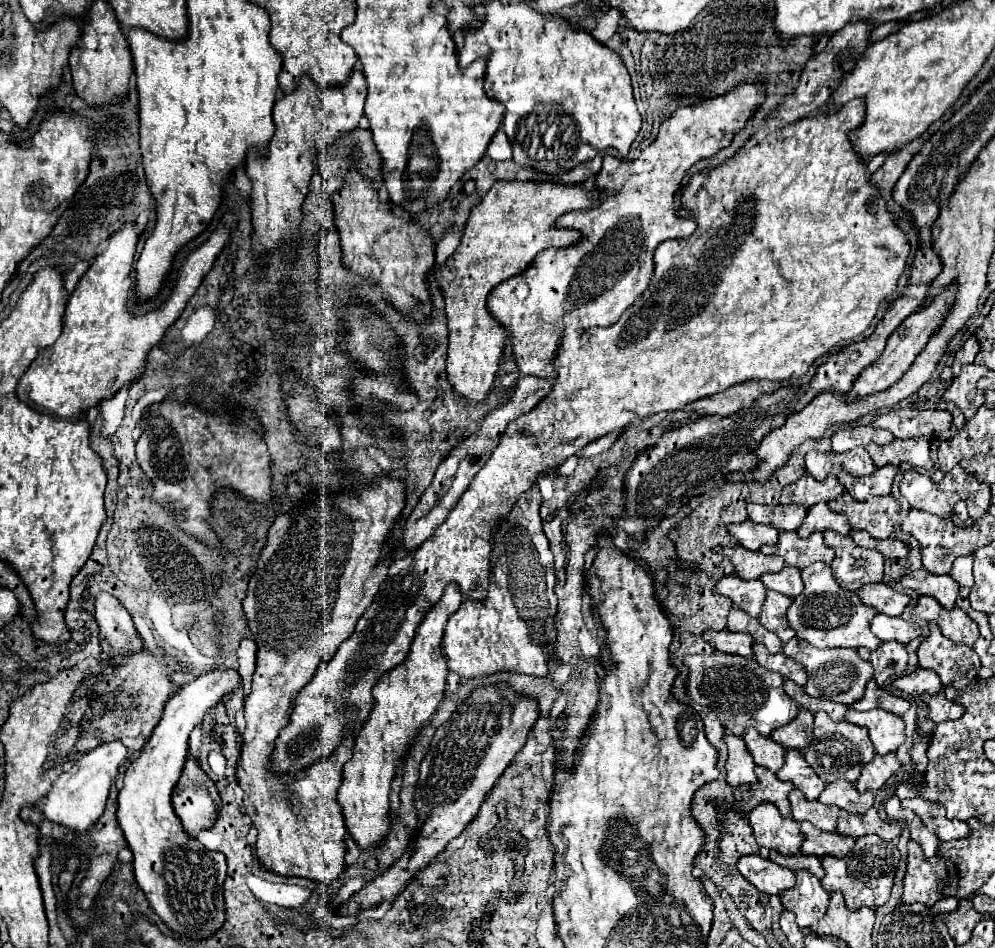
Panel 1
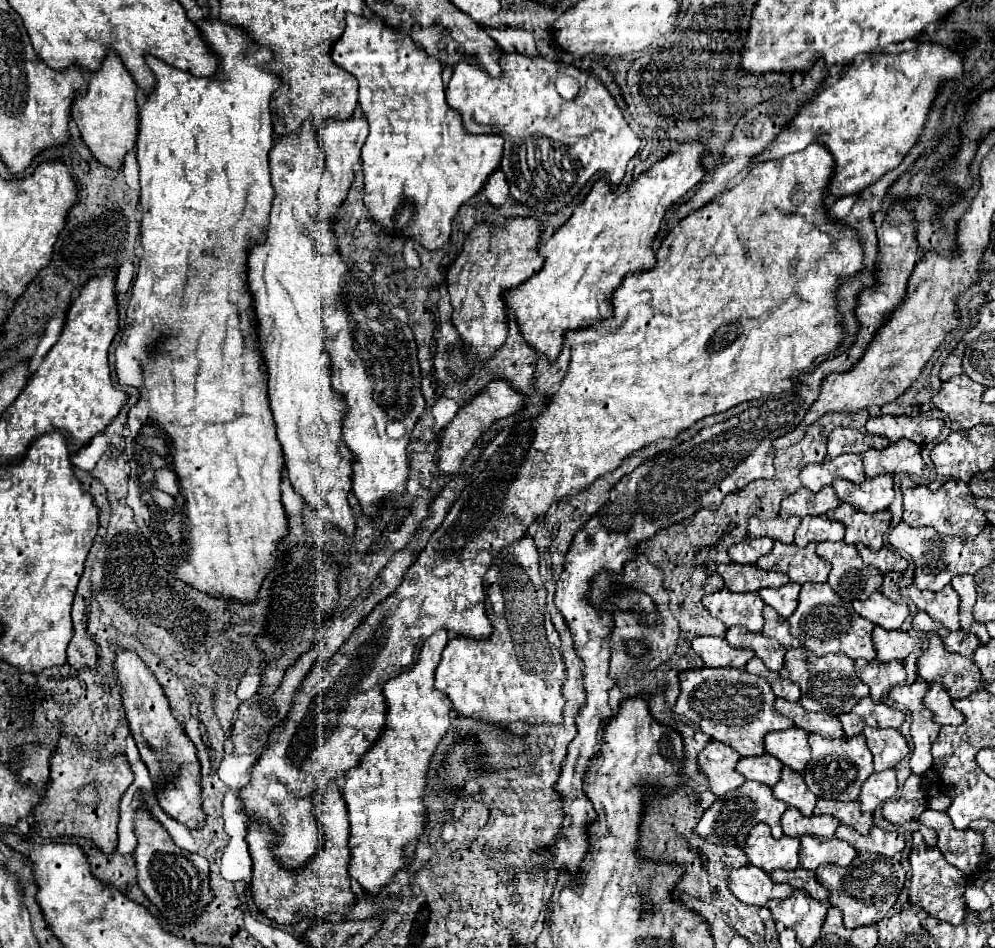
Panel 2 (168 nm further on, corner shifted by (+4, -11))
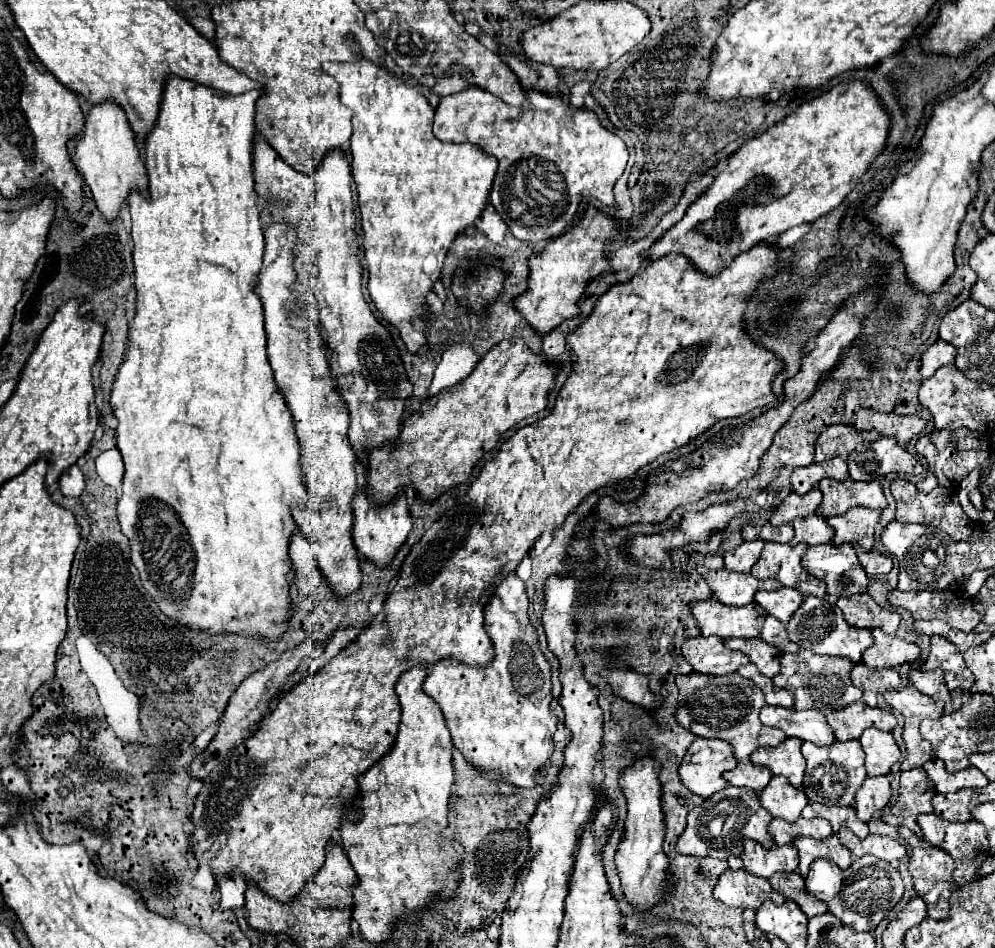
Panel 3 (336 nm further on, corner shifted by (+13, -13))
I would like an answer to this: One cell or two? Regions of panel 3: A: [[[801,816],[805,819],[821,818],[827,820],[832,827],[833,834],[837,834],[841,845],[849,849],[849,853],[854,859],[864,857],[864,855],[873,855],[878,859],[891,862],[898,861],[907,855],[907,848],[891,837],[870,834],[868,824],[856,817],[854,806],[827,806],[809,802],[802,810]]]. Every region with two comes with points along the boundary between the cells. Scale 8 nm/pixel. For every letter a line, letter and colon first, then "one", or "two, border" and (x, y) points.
A: two, border (837, 834), (843, 827), (849, 828), (859, 838), (864, 838), (869, 834)

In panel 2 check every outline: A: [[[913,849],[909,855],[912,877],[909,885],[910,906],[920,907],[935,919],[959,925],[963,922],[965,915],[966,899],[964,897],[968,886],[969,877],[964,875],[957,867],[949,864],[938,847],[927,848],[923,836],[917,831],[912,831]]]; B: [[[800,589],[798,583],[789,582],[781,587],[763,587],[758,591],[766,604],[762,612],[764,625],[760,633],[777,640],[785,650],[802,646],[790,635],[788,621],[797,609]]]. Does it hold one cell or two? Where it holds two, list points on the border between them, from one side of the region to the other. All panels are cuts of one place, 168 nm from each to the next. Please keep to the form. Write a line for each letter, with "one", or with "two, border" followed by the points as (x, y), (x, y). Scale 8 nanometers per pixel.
A: one
B: two, border (766, 605), (769, 604), (787, 618)

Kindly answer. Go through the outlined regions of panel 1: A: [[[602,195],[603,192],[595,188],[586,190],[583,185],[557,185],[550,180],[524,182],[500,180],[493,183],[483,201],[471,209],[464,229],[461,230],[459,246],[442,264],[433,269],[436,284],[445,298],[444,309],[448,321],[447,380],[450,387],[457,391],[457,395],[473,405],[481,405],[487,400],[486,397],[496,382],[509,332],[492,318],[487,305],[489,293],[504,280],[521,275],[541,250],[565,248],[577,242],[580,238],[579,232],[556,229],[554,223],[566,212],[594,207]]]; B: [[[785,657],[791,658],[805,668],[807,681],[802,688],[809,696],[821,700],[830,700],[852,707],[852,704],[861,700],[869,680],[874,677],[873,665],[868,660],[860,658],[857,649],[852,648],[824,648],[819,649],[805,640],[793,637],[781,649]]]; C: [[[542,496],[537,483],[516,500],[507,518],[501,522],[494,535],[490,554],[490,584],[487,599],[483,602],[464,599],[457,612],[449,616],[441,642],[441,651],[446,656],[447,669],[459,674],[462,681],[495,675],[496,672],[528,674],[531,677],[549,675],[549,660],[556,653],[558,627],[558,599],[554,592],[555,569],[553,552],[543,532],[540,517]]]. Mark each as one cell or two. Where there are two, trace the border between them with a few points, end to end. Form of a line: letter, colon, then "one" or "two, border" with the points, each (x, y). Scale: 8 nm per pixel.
A: one
B: one
C: one

